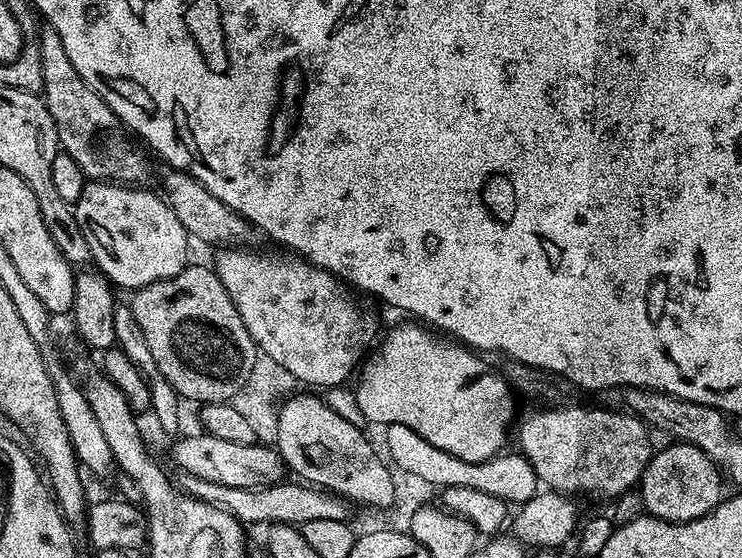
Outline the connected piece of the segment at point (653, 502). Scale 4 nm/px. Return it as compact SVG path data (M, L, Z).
M684 441L669 443L664 450L660 449L651 457L638 483L638 491L642 496L643 508L649 516L658 517L662 521L684 524L704 517L714 506L720 504L724 498L722 493L723 475L717 465L704 451Z

